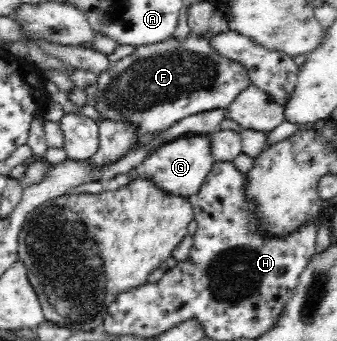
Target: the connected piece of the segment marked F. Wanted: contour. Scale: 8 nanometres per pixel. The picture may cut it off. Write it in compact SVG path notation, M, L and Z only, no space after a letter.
M190 34L184 39L171 38L166 41L154 44L138 46L130 54L112 64L110 69L107 69L104 73L98 76L98 87L96 88L94 108L100 113L100 120L128 120L138 126L138 138L147 138L149 134L155 134L167 126L173 126L173 123L179 122L182 118L191 116L192 114L205 113L210 110L222 110L225 111L227 107L248 87L252 85L250 79L249 70L238 62L235 62L225 56L219 55L211 45L209 45L209 39L204 39L201 36Z

